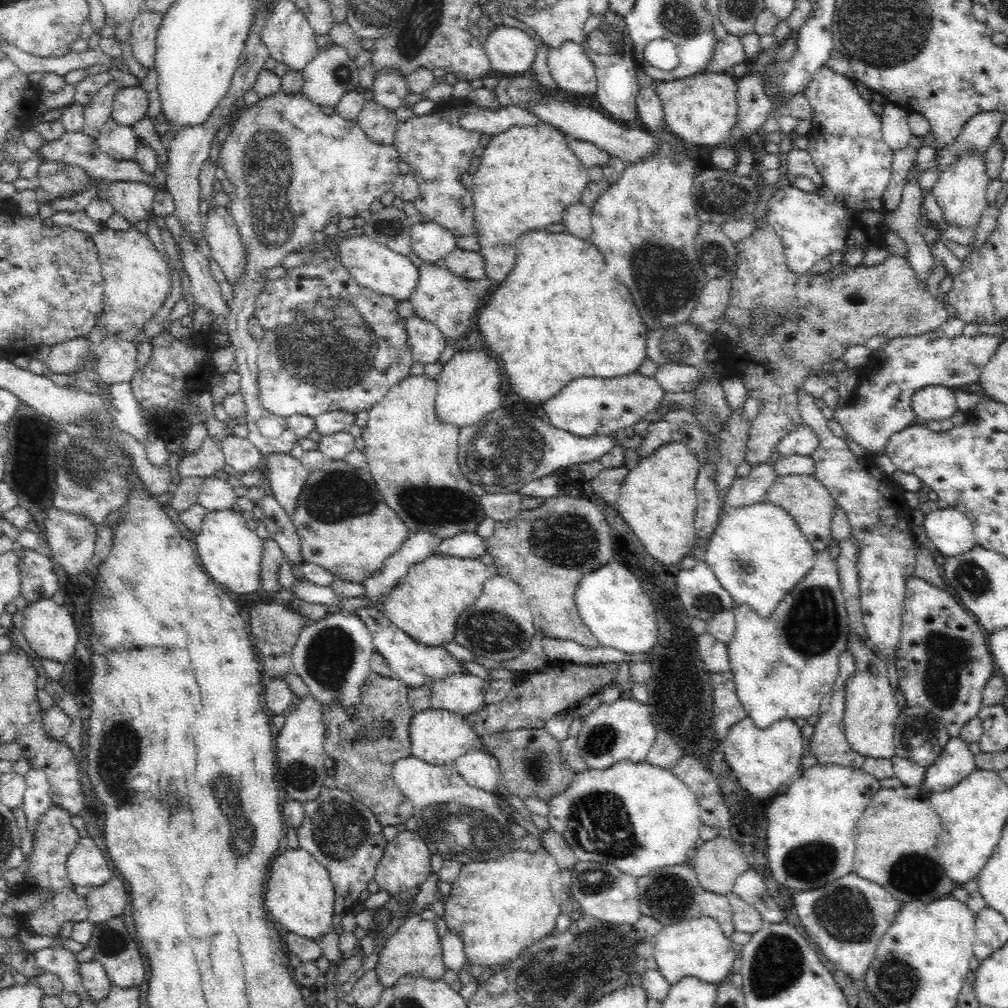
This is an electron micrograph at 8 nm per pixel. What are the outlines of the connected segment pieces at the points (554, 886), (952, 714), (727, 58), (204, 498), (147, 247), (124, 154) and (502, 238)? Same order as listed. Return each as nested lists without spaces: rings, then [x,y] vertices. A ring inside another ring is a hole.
[[[514,849],[495,860],[463,864],[447,897],[439,894],[437,876],[430,875],[415,896],[413,912],[424,911],[440,898],[444,904],[442,917],[448,932],[460,937],[466,962],[470,966],[477,964],[484,970],[495,966],[506,968],[531,944],[556,930],[564,898],[561,894],[561,872],[547,852],[530,853]]]
[[[916,575],[905,580],[905,599],[901,622],[901,637],[895,667],[899,674],[899,689],[906,698],[908,707],[922,707],[937,714],[943,720],[951,737],[960,736],[960,731],[983,707],[982,690],[992,676],[995,665],[986,646],[987,636],[982,634],[980,624],[966,609],[956,604],[956,598],[948,594],[949,588],[938,588]]]
[[[726,35],[717,40],[712,58],[702,73],[731,73],[735,64],[746,63],[744,49],[738,36]]]
[[[205,477],[204,484],[197,494],[197,503],[207,512],[231,509],[236,502],[236,493],[230,484],[216,477]]]
[[[104,226],[93,235],[93,239],[102,265],[105,332],[118,339],[132,341],[170,296],[170,267],[147,233],[138,231],[134,226],[127,230]]]
[[[111,118],[100,130],[96,141],[114,160],[132,160],[140,139],[132,127],[120,126]]]
[[[542,123],[536,126],[519,126],[514,125],[510,127],[506,132],[498,133],[494,138],[485,146],[484,153],[480,159],[480,166],[478,172],[473,175],[473,186],[471,193],[473,194],[474,216],[475,216],[475,235],[478,238],[478,244],[480,249],[477,251],[482,255],[484,259],[484,272],[485,278],[490,279],[493,282],[502,282],[512,267],[514,266],[516,256],[516,243],[517,237],[525,234],[528,231],[537,231],[550,226],[550,224],[560,224],[563,221],[564,211],[572,205],[581,202],[581,196],[586,185],[589,183],[588,170],[581,164],[581,160],[569,149],[567,144],[567,136],[562,135],[562,132],[558,131],[553,125],[547,125]]]

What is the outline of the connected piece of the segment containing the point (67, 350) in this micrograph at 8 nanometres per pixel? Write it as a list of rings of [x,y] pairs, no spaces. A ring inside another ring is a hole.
[[[76,337],[51,346],[48,367],[52,373],[70,373],[82,364],[86,356],[88,341],[85,337]]]

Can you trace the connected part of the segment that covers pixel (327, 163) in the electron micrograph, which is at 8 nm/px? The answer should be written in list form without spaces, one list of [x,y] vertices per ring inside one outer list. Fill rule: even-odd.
[[[275,94],[271,97],[262,98],[256,106],[248,108],[248,110],[246,110],[238,120],[236,120],[232,132],[230,132],[220,150],[219,160],[221,160],[221,166],[224,167],[224,170],[226,171],[226,177],[230,180],[231,184],[234,184],[234,191],[231,194],[231,202],[228,204],[228,209],[234,222],[237,224],[238,235],[241,236],[241,244],[245,253],[245,274],[237,280],[236,287],[234,287],[233,298],[229,304],[229,314],[226,318],[226,327],[229,331],[230,342],[235,348],[235,362],[238,365],[237,374],[239,375],[240,391],[243,395],[243,401],[245,402],[248,411],[246,424],[250,433],[247,439],[250,444],[263,454],[264,457],[272,452],[283,452],[283,454],[289,454],[295,442],[298,440],[296,435],[287,428],[283,423],[282,418],[270,414],[262,408],[261,401],[259,400],[257,386],[257,350],[260,342],[256,341],[255,338],[252,338],[252,335],[248,330],[248,321],[250,320],[250,317],[254,315],[256,297],[259,295],[259,292],[262,292],[262,289],[265,287],[265,282],[268,280],[267,270],[274,266],[281,265],[288,254],[294,253],[296,250],[302,250],[310,245],[314,238],[314,233],[322,232],[326,226],[331,223],[329,218],[332,218],[332,216],[340,216],[340,218],[356,218],[362,210],[370,209],[370,204],[372,204],[372,202],[380,200],[383,194],[386,194],[388,190],[391,190],[394,180],[396,180],[400,175],[398,169],[398,162],[400,162],[400,159],[392,145],[386,146],[371,141],[366,136],[366,133],[358,126],[357,121],[346,120],[341,117],[336,112],[335,107],[328,108],[326,106],[313,105],[304,95],[286,96],[286,94]]]

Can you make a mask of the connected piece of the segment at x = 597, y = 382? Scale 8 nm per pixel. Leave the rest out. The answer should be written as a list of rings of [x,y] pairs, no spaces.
[[[631,373],[614,378],[576,378],[564,386],[552,400],[544,402],[542,408],[550,424],[573,436],[581,438],[595,435],[623,434],[628,426],[633,426],[640,418],[650,417],[661,407],[665,390],[655,378],[645,378]]]

